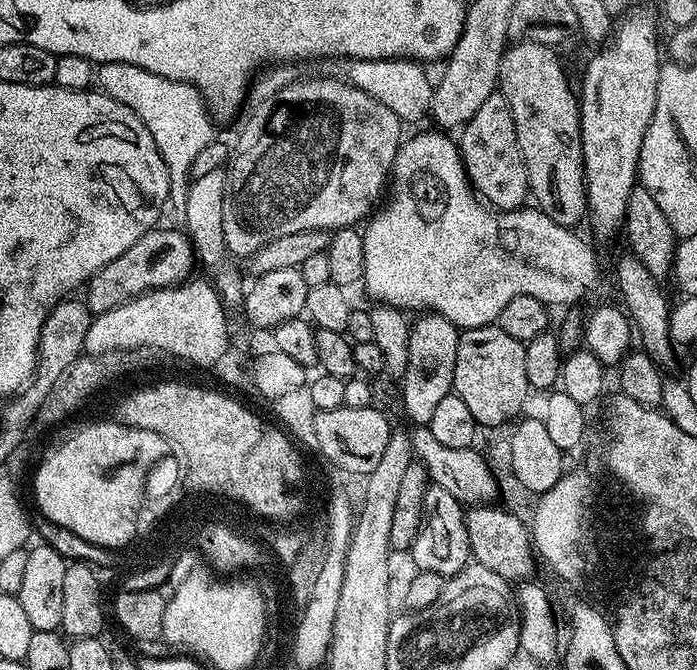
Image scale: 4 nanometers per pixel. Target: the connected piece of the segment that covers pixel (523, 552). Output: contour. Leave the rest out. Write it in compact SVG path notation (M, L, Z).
M472 506L467 509L464 521L470 538L471 559L509 582L527 581L538 565L529 525L525 521L523 524L514 513L496 507Z

